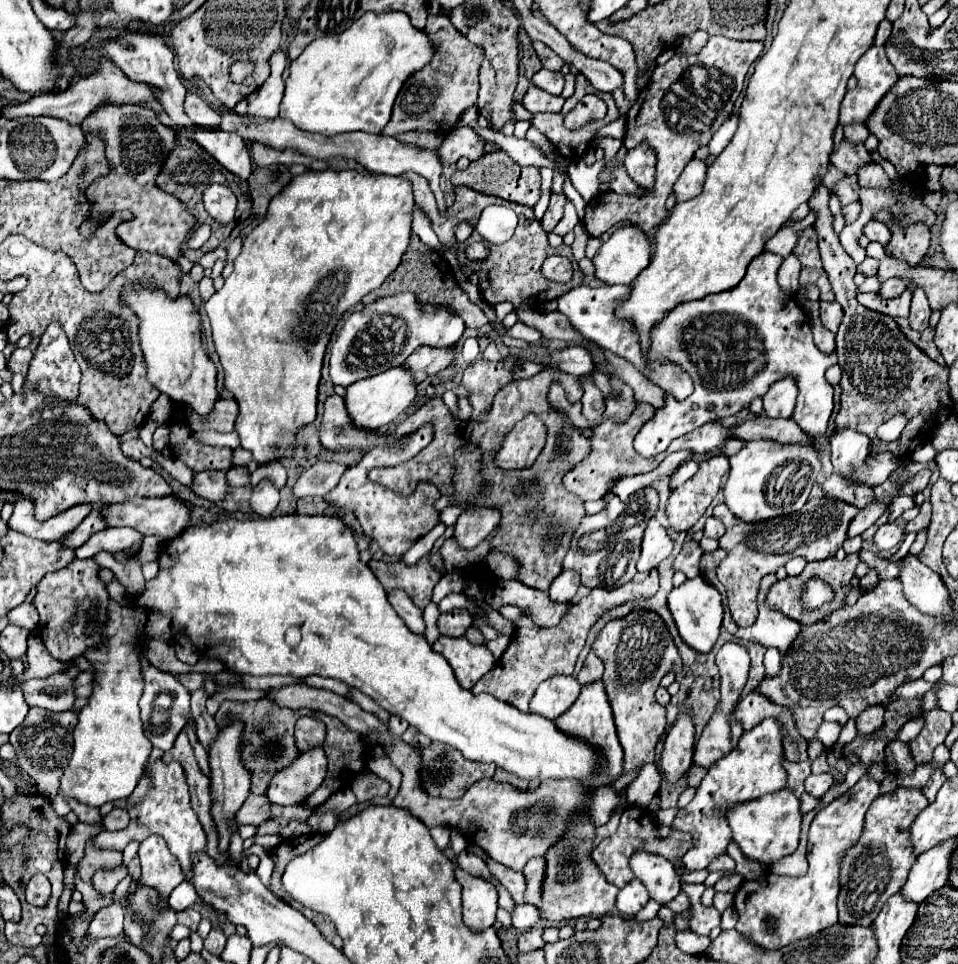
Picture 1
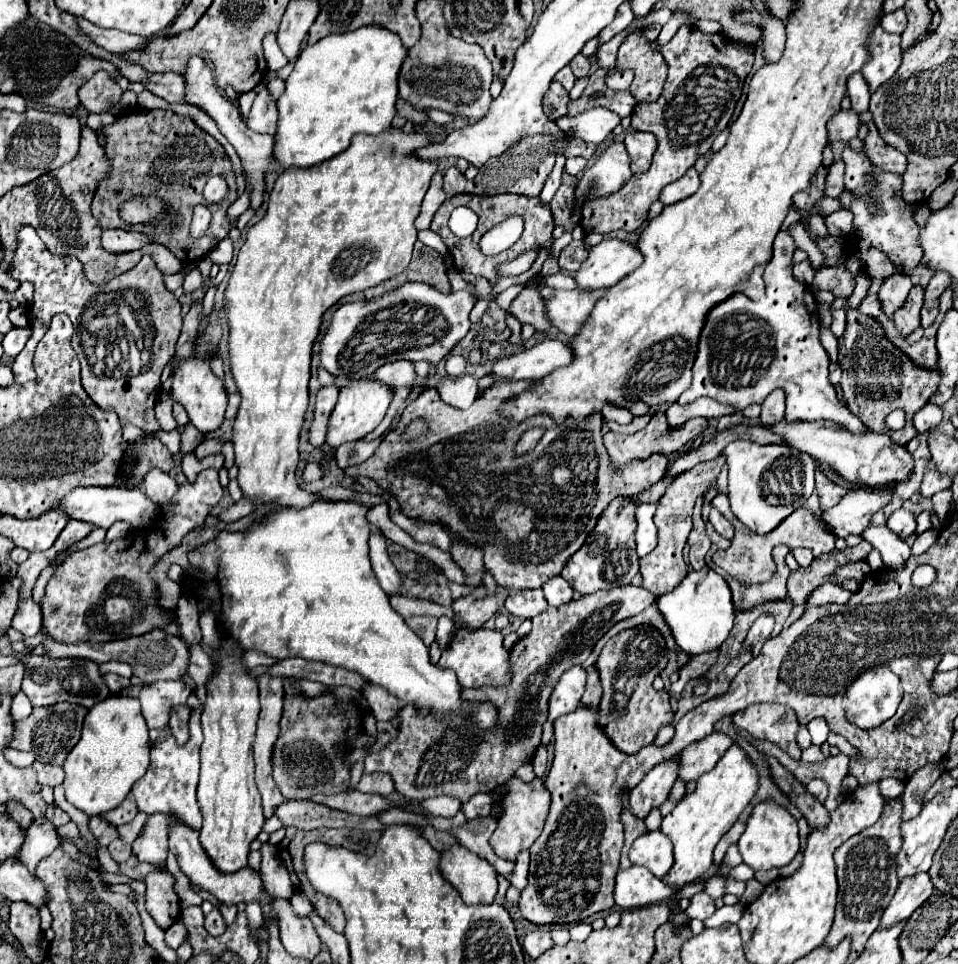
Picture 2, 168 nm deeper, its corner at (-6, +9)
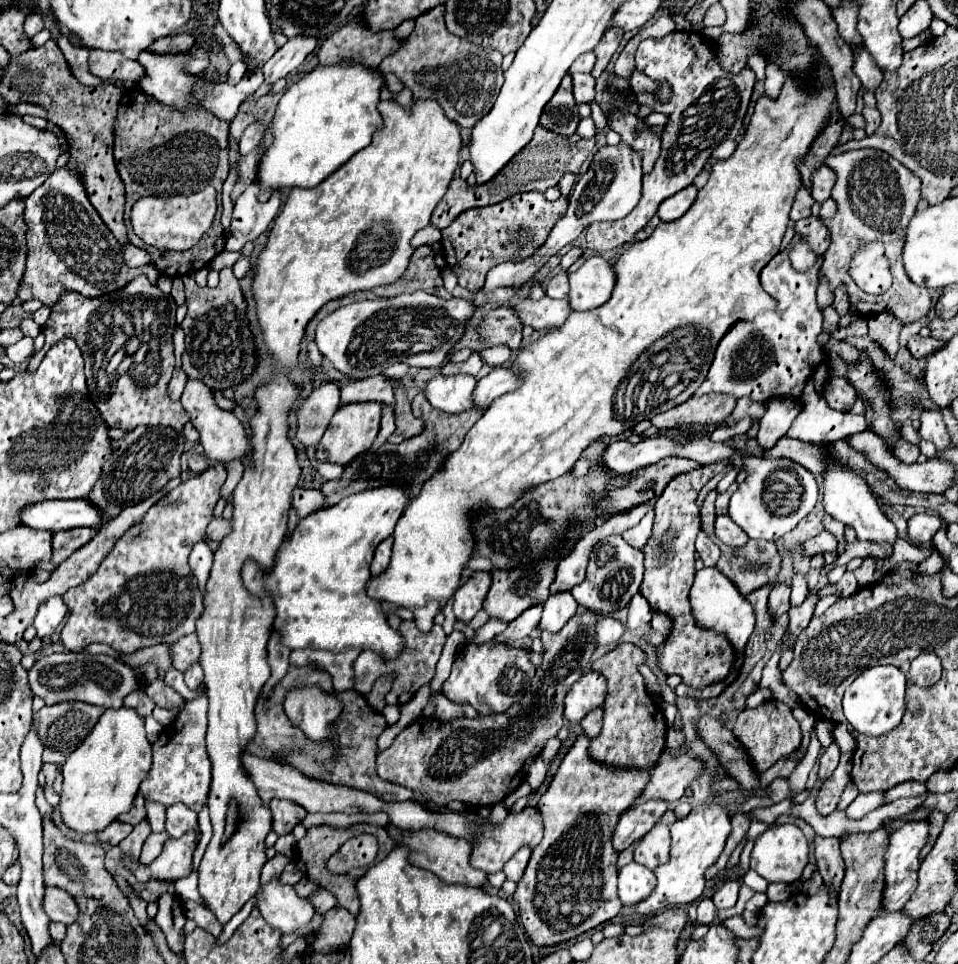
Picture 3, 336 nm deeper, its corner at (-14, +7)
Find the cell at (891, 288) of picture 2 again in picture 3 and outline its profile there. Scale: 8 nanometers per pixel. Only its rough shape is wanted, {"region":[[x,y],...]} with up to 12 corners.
{"region":[[889,311],[869,319],[869,335],[889,357],[899,351],[901,323]]}

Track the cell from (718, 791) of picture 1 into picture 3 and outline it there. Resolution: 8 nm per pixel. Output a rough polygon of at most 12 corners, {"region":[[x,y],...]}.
{"region":[[725,803],[671,825],[671,859],[635,907],[649,917],[701,897],[731,833]]}

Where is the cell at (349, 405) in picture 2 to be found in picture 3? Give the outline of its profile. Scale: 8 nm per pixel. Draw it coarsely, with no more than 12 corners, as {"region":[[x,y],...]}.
{"region":[[347,403],[333,415],[317,457],[347,465],[371,449],[383,403]]}

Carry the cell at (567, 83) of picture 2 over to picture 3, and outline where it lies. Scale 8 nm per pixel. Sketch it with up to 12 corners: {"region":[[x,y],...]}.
{"region":[[573,73],[577,103],[595,97],[595,79],[587,73]]}

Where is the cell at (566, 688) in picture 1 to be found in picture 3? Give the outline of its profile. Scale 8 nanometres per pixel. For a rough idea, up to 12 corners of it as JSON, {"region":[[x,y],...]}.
{"region":[[595,671],[573,683],[565,697],[565,719],[579,723],[603,705],[607,687]]}

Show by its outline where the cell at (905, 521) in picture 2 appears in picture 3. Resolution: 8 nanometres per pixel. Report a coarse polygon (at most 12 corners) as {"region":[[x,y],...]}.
{"region":[[913,515],[907,523],[909,539],[931,541],[941,527],[937,515]]}

